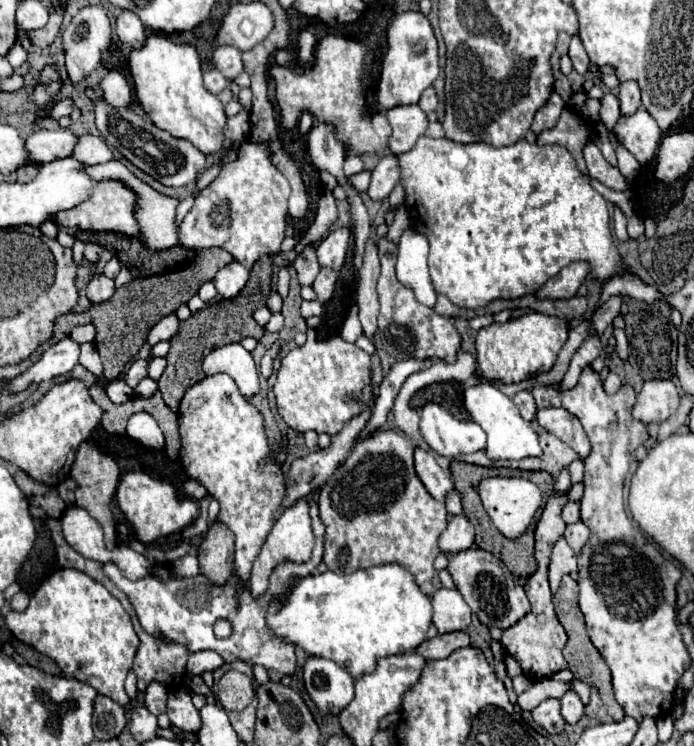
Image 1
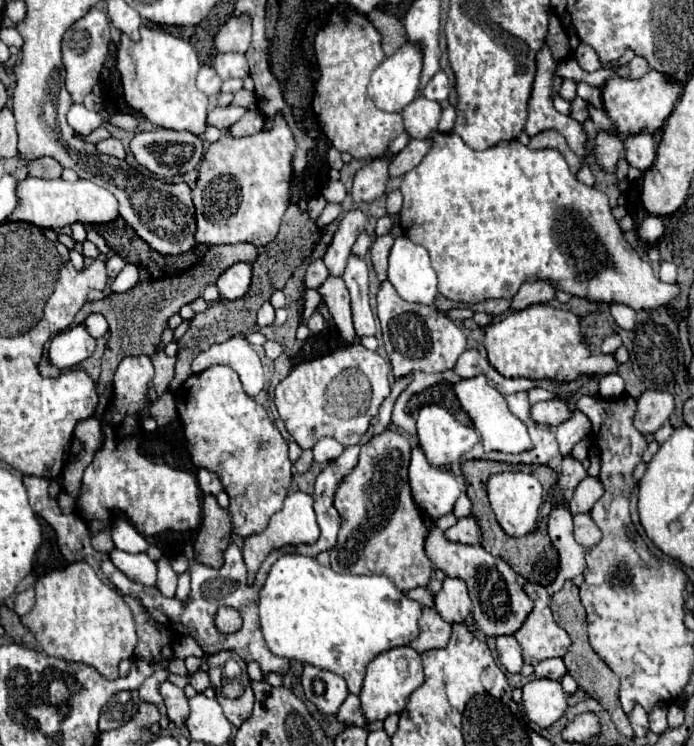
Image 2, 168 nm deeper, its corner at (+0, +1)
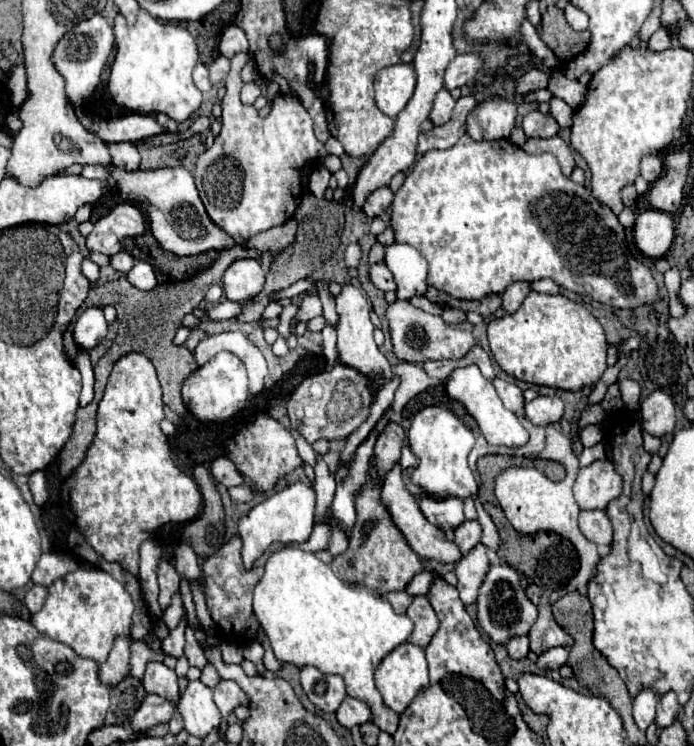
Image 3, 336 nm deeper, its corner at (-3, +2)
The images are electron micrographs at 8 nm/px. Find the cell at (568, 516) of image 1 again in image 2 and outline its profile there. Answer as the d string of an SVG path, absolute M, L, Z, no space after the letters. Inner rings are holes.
M586 475L578 485L570 499L570 511L576 513L588 513L594 503L604 495L604 485L600 483L600 477Z

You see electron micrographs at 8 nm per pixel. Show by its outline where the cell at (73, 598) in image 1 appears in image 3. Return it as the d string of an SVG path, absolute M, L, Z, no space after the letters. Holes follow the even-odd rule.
M79 566L75 572L69 572L47 586L47 600L43 608L31 616L31 622L39 634L67 644L81 658L91 658L97 664L103 664L113 648L115 638L131 636L133 612L135 604L129 592L117 580L103 570Z

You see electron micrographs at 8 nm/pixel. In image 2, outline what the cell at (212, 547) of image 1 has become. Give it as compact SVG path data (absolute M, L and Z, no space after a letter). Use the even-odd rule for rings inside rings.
M214 495L202 497L202 523L194 537L196 561L220 567L224 563L224 549L230 545L232 523L228 511L224 511Z

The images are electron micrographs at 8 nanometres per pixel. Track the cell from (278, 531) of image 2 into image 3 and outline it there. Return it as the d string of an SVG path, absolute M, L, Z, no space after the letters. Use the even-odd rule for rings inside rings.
M303 482L289 484L283 490L269 494L261 504L257 504L241 522L239 536L243 540L243 564L245 570L253 568L253 562L273 544L273 542L305 542L315 524L315 490Z

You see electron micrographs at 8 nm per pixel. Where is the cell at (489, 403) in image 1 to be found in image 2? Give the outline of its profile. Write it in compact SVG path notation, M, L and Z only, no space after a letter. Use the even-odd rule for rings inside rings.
M476 375L472 379L462 379L454 385L454 393L462 405L462 409L470 415L474 429L480 433L484 443L484 451L502 451L502 453L522 453L532 449L532 441L528 437L526 425L514 417L506 405L506 399L486 383L484 375Z

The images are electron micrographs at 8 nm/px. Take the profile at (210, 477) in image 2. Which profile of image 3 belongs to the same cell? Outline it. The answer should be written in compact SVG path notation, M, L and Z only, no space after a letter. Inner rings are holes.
M221 456L221 458L217 458L217 460L213 462L211 474L213 474L213 478L215 478L219 484L223 484L223 486L239 486L239 484L245 482L245 478L237 472L235 464L233 464L229 458L225 458L225 456Z

